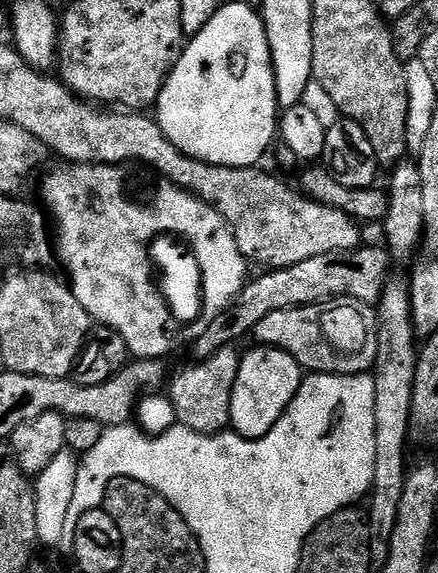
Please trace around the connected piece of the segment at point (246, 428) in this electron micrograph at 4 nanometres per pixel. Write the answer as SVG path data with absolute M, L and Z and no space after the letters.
M276 348L256 349L240 359L238 376L230 392L229 421L243 438L262 438L271 432L285 412L286 400L293 397L303 377L301 365L287 352Z

